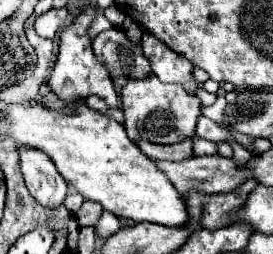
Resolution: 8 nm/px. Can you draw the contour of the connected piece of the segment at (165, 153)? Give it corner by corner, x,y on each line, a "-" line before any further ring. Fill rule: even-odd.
191,139
175,145
153,145
147,141
137,141
137,147
149,157
149,159
165,159
165,161
179,161
191,157

